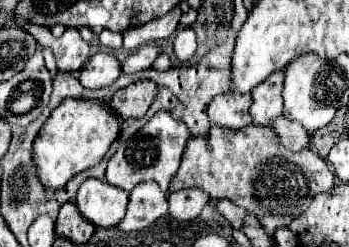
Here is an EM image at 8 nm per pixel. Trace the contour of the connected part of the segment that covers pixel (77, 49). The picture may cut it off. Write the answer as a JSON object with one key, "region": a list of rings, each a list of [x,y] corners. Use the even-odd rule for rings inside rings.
{"region":[[[26,21],[22,25],[30,35],[34,35],[34,39],[40,45],[46,45],[52,49],[56,65],[60,71],[64,73],[72,73],[82,69],[82,65],[86,63],[86,59],[90,57],[90,45],[80,37],[80,33],[76,29],[66,29],[66,33],[56,39],[48,27],[38,27],[36,23]]]}

